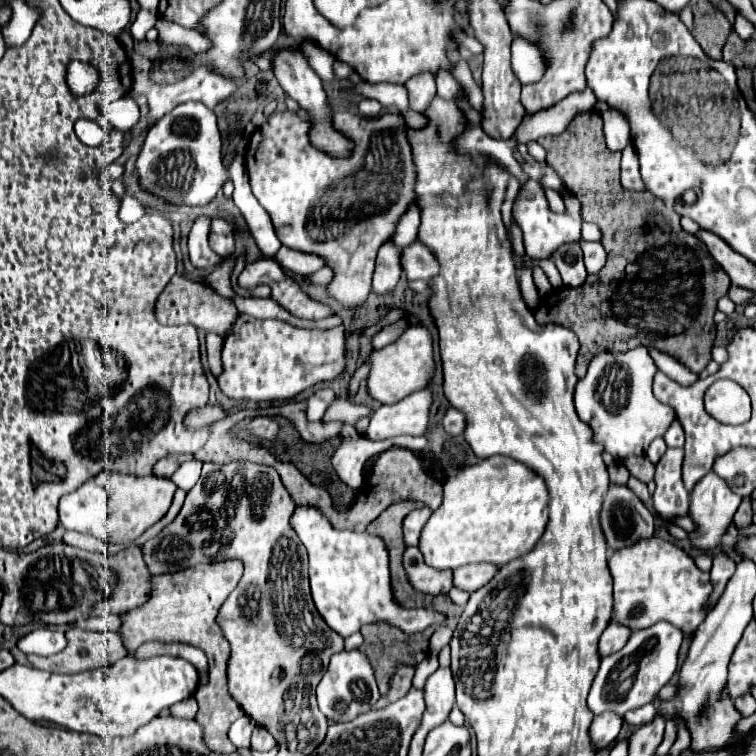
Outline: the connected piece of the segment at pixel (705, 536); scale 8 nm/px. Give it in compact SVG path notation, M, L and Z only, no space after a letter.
M708 472L692 490L690 494L690 516L694 518L694 522L698 524L698 530L690 534L690 540L694 546L702 548L702 550L708 550L708 548L714 548L720 544L726 528L730 526L732 518L734 518L734 512L738 510L742 498L738 494L734 494L728 484L716 476L716 472Z

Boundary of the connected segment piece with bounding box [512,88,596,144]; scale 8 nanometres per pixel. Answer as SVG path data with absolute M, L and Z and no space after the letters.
M590 88L586 92L568 96L566 100L554 104L554 108L548 108L546 112L536 112L534 116L526 116L512 138L518 144L528 144L538 140L540 136L548 136L550 132L564 132L572 116L576 116L580 110L594 108L594 104L596 96L590 92Z

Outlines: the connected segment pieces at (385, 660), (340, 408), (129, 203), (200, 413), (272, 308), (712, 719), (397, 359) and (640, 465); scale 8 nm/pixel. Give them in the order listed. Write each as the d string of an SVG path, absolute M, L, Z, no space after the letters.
M370 624L364 626L362 630L364 636L364 644L360 646L362 652L368 652L370 662L374 664L374 672L378 676L378 686L382 694L388 694L390 690L390 680L396 674L398 666L416 666L418 662L422 662L428 656L428 640L432 636L432 628L428 628L424 634L414 634L414 636L406 636L400 628L388 626L388 624Z
M336 398L332 402L332 406L328 408L328 414L324 416L324 420L342 420L348 424L356 424L356 420L370 416L368 406L356 406L350 402L344 402L342 398Z
M124 196L122 198L122 208L120 208L120 220L126 224L132 224L144 216L144 206L134 198L134 196Z
M207 405L204 408L189 412L184 418L184 424L189 429L198 429L206 424L223 419L225 414L221 405Z
M246 298L246 314L254 318L278 318L284 322L290 322L294 326L304 326L308 320L300 320L292 316L288 310L284 310L280 304L276 304L272 298Z
M724 692L724 698L718 702L710 702L706 708L706 714L698 722L690 722L688 730L692 734L692 748L704 750L708 746L724 746L728 744L736 734L734 726L740 720L740 712L734 708L734 702L728 698L728 692Z
M408 326L408 330L392 344L382 350L372 350L366 358L372 364L370 378L368 378L368 392L374 400L382 404L394 404L408 394L422 390L430 384L436 372L434 364L434 348L432 348L432 334L426 326Z
M628 456L624 458L624 466L634 478L642 480L644 484L648 484L654 478L654 464L646 456Z

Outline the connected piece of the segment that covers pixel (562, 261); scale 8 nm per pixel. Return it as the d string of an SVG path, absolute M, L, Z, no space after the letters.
M570 242L570 244L562 244L554 254L554 264L564 280L564 286L568 288L578 288L584 284L586 280L586 268L584 268L584 260L582 260L582 248L580 242Z

